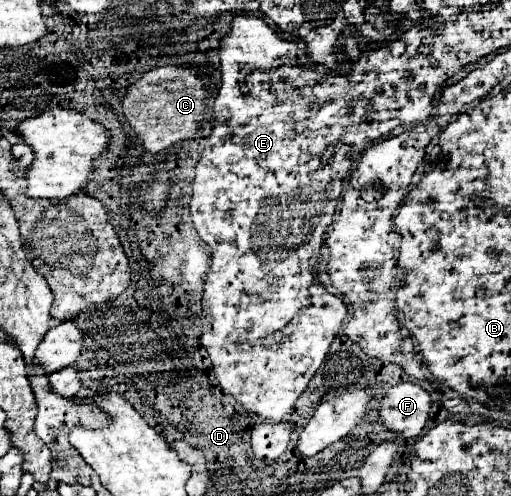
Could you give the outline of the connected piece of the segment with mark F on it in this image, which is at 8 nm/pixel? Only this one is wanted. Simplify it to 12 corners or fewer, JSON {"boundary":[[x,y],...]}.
{"boundary":[[398,383],[378,405],[384,429],[414,439],[424,429],[430,395]]}

